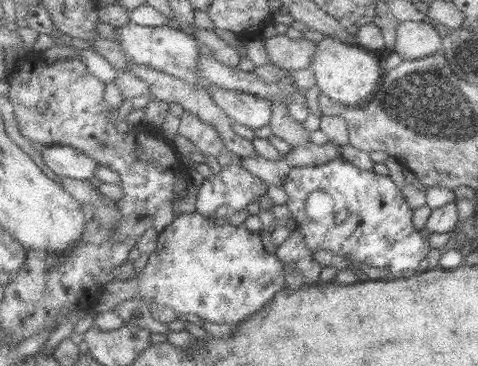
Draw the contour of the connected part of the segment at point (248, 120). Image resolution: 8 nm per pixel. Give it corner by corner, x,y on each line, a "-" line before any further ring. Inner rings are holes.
205,86
216,102
234,119
234,123
252,129
269,126
274,118
274,101
241,90
228,90
219,86

